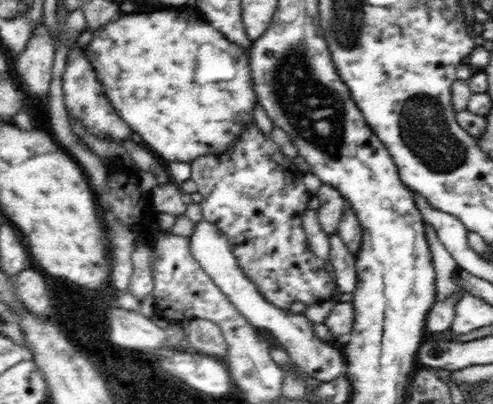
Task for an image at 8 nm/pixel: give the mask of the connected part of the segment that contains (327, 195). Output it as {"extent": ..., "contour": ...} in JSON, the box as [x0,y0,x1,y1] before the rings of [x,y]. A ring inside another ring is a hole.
{"extent":[316,183,350,236],"contour":[[[322,183],[316,193],[320,206],[316,209],[322,231],[327,236],[338,233],[338,225],[343,212],[350,207],[350,203],[331,185]]]}

